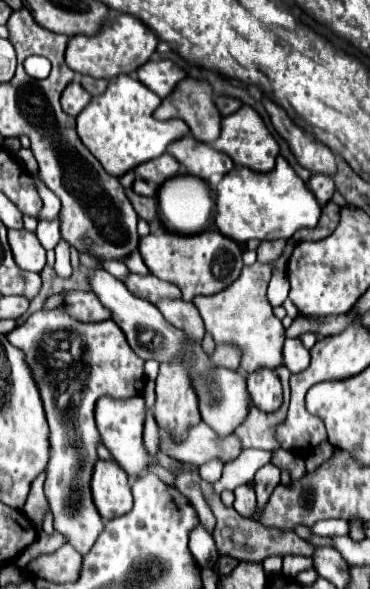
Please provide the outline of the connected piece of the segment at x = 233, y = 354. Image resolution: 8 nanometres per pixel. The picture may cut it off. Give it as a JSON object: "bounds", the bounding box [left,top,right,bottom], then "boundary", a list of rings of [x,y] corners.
{"bounds":[212,345,240,369],"boundary":[[[218,345],[216,347],[216,353],[212,355],[212,365],[214,367],[226,367],[226,369],[238,369],[240,367],[240,357],[238,357],[240,353],[238,351],[234,351],[232,347],[228,347],[226,349],[226,345]]]}

